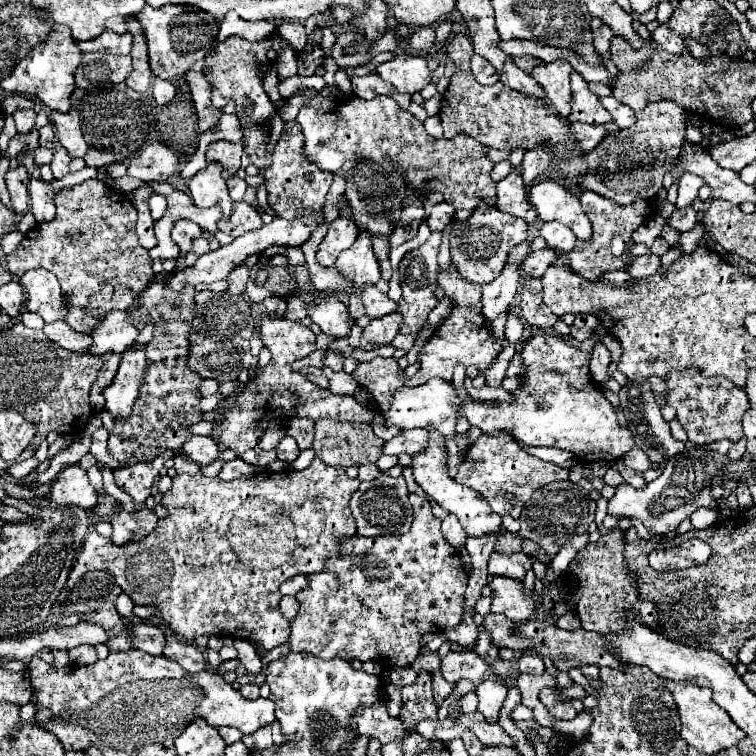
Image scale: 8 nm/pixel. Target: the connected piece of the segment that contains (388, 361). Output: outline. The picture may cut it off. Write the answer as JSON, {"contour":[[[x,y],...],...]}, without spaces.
{"contour":[[[373,358],[371,362],[359,362],[353,378],[373,396],[377,410],[383,414],[393,402],[393,392],[407,384],[407,376],[395,358]]]}

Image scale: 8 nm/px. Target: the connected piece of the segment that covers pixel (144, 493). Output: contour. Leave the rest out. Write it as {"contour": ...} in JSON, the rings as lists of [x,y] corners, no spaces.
{"contour":[[[157,456],[151,462],[141,462],[131,468],[121,468],[115,472],[115,482],[133,498],[137,510],[141,510],[145,506],[145,500],[151,496],[153,478],[163,468],[163,462],[165,458]]]}

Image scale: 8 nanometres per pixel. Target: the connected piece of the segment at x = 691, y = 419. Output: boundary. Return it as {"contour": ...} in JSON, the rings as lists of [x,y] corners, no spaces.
{"contour":[[[687,366],[685,370],[671,370],[663,382],[667,386],[665,404],[677,410],[677,420],[687,432],[689,442],[711,444],[721,438],[737,442],[743,436],[741,418],[749,408],[749,400],[743,388],[735,386],[723,376],[707,378],[695,366]]]}

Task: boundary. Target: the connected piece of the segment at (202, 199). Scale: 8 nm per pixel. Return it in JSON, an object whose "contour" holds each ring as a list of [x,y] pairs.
{"contour":[[[209,162],[203,170],[199,170],[191,182],[189,182],[189,192],[197,208],[209,208],[209,206],[219,206],[225,216],[229,216],[233,210],[233,200],[229,198],[229,190],[225,184],[225,178],[221,176],[221,164]]]}

